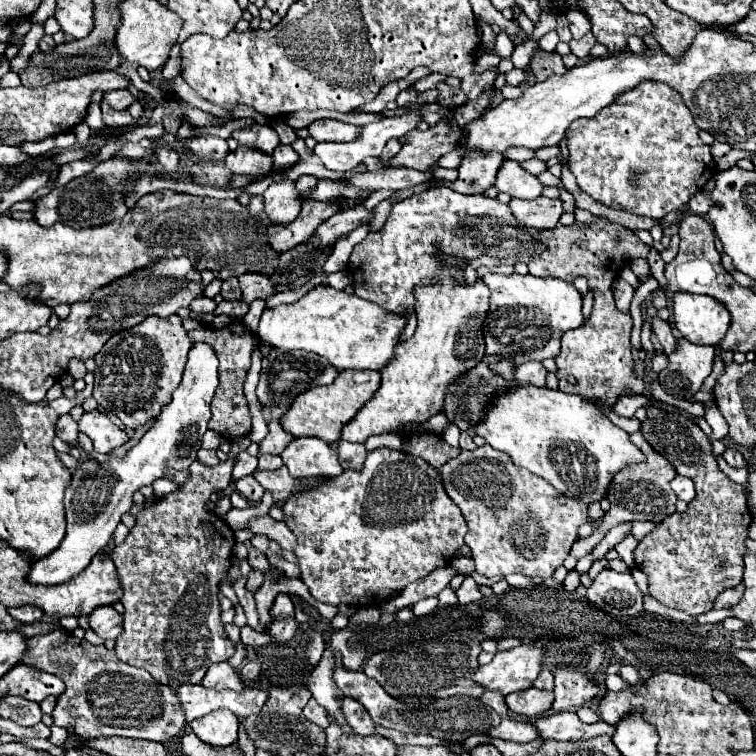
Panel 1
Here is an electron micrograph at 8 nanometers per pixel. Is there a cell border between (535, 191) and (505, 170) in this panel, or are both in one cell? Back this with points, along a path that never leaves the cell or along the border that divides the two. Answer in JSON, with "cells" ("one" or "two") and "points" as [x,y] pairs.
{"cells":"one","points":[[519,184]]}

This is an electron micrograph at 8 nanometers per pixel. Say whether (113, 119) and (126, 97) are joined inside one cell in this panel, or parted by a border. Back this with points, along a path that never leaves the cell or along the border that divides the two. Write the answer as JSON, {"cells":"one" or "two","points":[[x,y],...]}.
{"cells":"two","points":[[101,103],[110,105],[111,107],[113,107],[113,109],[116,110],[128,110]]}

